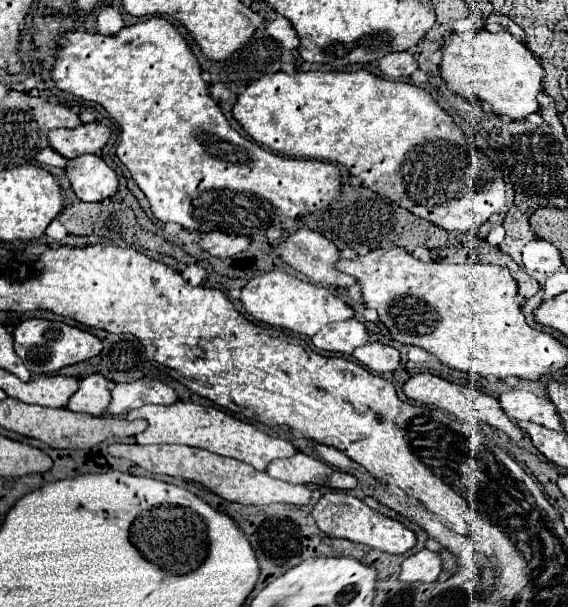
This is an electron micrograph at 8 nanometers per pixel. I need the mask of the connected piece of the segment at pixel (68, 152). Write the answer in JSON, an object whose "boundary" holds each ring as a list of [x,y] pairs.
{"boundary":[[[99,122],[81,124],[73,130],[61,128],[49,132],[49,144],[65,158],[77,158],[81,154],[97,154],[111,138],[111,128]]]}

